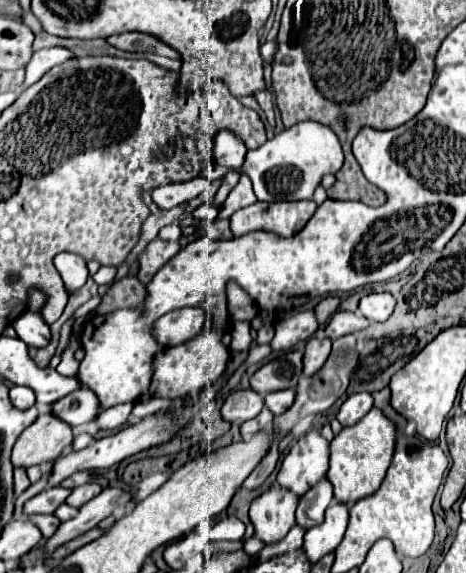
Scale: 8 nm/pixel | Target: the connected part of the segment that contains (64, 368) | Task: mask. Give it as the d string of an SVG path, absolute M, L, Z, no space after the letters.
M76 336L70 338L70 346L66 348L66 352L62 354L62 362L56 366L56 370L62 374L62 376L76 376L78 372L78 360L74 358L74 352L80 348Z

